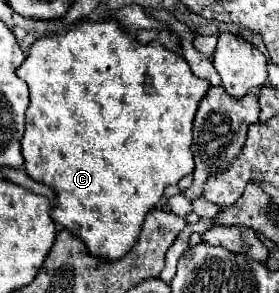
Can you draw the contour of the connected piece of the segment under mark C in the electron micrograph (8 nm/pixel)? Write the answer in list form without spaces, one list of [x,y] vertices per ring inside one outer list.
[[[100,20],[100,22],[80,22],[74,28],[70,28],[64,34],[52,34],[38,38],[30,50],[22,66],[16,70],[18,78],[22,78],[30,88],[30,106],[26,110],[26,132],[22,138],[22,156],[24,156],[24,170],[26,174],[50,188],[56,190],[58,198],[52,210],[52,218],[60,222],[64,228],[68,228],[76,238],[80,238],[88,248],[90,254],[100,258],[122,258],[136,242],[138,234],[144,224],[144,216],[148,210],[152,210],[158,200],[162,198],[166,186],[176,186],[186,174],[194,170],[194,156],[190,150],[192,144],[192,122],[194,114],[198,110],[200,100],[210,88],[210,82],[206,78],[196,78],[188,66],[188,62],[166,50],[160,44],[140,44],[132,34],[128,34],[118,20]]]

